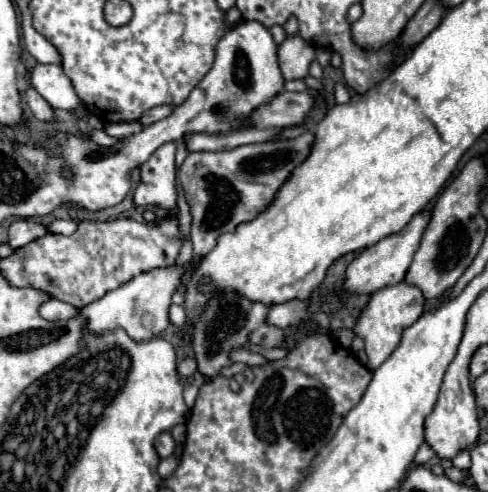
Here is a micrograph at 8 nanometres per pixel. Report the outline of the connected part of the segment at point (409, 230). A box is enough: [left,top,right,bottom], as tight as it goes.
[344,211,430,293]

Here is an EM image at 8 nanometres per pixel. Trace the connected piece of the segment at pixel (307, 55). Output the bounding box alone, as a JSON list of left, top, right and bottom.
[278,35,314,81]

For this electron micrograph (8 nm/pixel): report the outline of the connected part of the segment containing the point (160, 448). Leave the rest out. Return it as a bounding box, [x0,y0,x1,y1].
[156,433,174,459]

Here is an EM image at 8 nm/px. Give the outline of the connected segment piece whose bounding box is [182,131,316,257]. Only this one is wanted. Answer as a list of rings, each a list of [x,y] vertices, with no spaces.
[[[304,131],[294,139],[242,145],[230,151],[188,153],[182,169],[182,191],[192,215],[194,257],[202,257],[216,247],[222,233],[236,231],[238,225],[254,221],[270,207],[284,181],[300,167],[314,145],[314,133]]]

